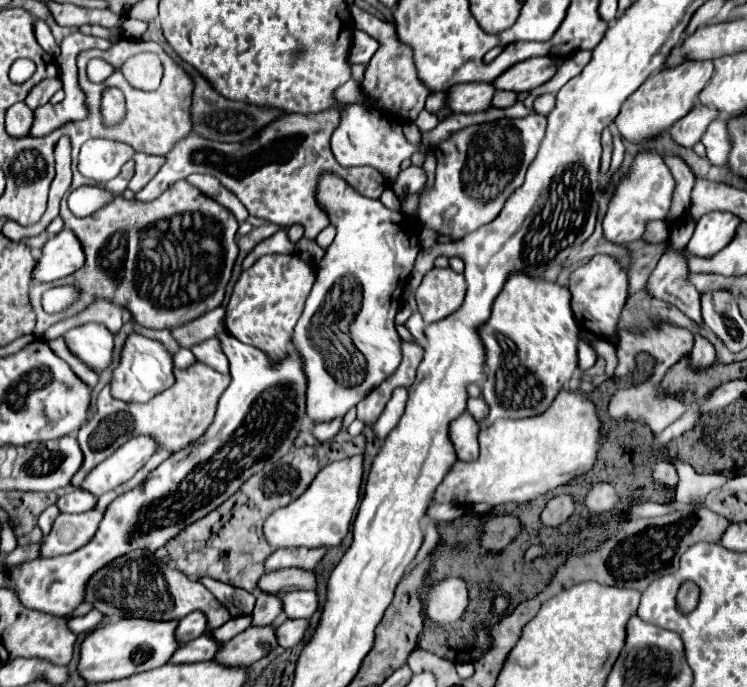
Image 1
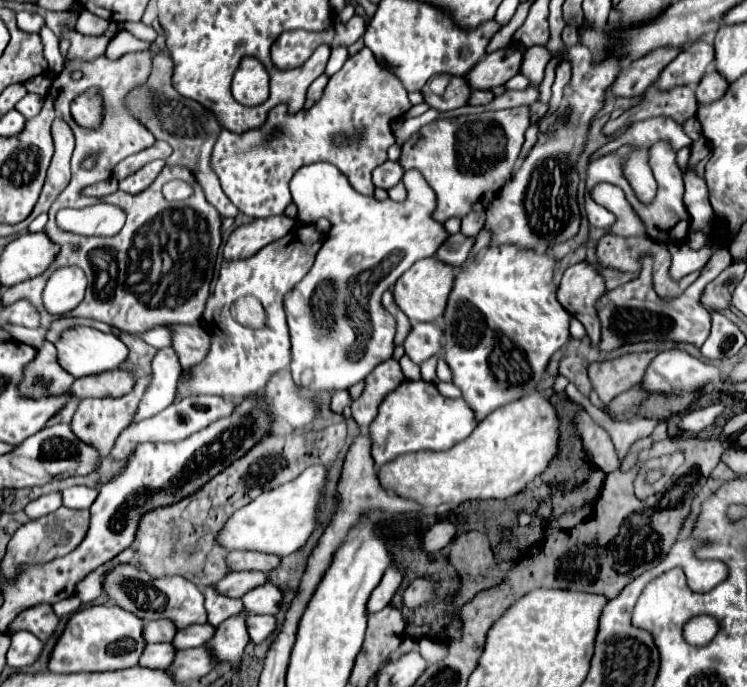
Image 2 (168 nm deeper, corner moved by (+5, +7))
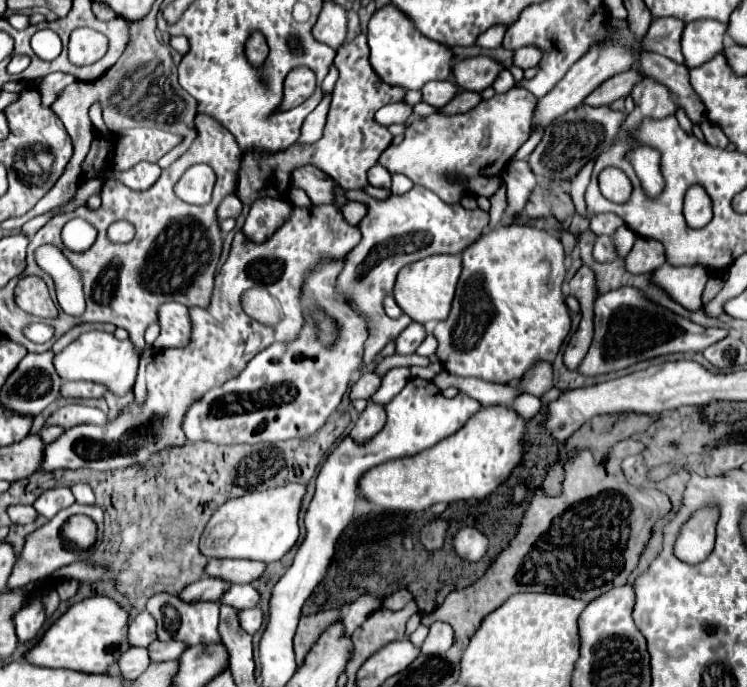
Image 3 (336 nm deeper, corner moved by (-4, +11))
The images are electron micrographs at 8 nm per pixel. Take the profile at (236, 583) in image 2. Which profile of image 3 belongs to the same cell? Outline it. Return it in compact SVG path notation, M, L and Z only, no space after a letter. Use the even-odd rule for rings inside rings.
M203 577L191 585L187 585L181 593L179 599L185 603L195 603L195 601L219 601L223 595L223 589L229 589L227 581L219 581L213 577Z

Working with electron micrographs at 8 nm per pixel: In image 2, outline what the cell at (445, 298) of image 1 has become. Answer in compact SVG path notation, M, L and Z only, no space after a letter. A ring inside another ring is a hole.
M434 257L420 259L414 267L410 267L394 285L394 299L398 307L410 317L410 321L440 321L446 309L448 295L452 291L456 277L456 269L446 265Z

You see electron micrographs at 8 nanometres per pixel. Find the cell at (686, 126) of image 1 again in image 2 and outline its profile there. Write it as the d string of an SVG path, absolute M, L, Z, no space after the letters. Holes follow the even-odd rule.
M710 71L706 77L702 77L702 81L696 87L696 101L698 105L710 105L718 101L726 89L726 81L722 81L722 77L718 77L716 71Z

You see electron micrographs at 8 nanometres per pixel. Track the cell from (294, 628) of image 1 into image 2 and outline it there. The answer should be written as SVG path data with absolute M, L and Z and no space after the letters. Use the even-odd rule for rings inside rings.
M250 615L246 623L248 623L248 629L250 629L250 639L254 643L266 641L278 629L278 621L276 621L274 615Z

